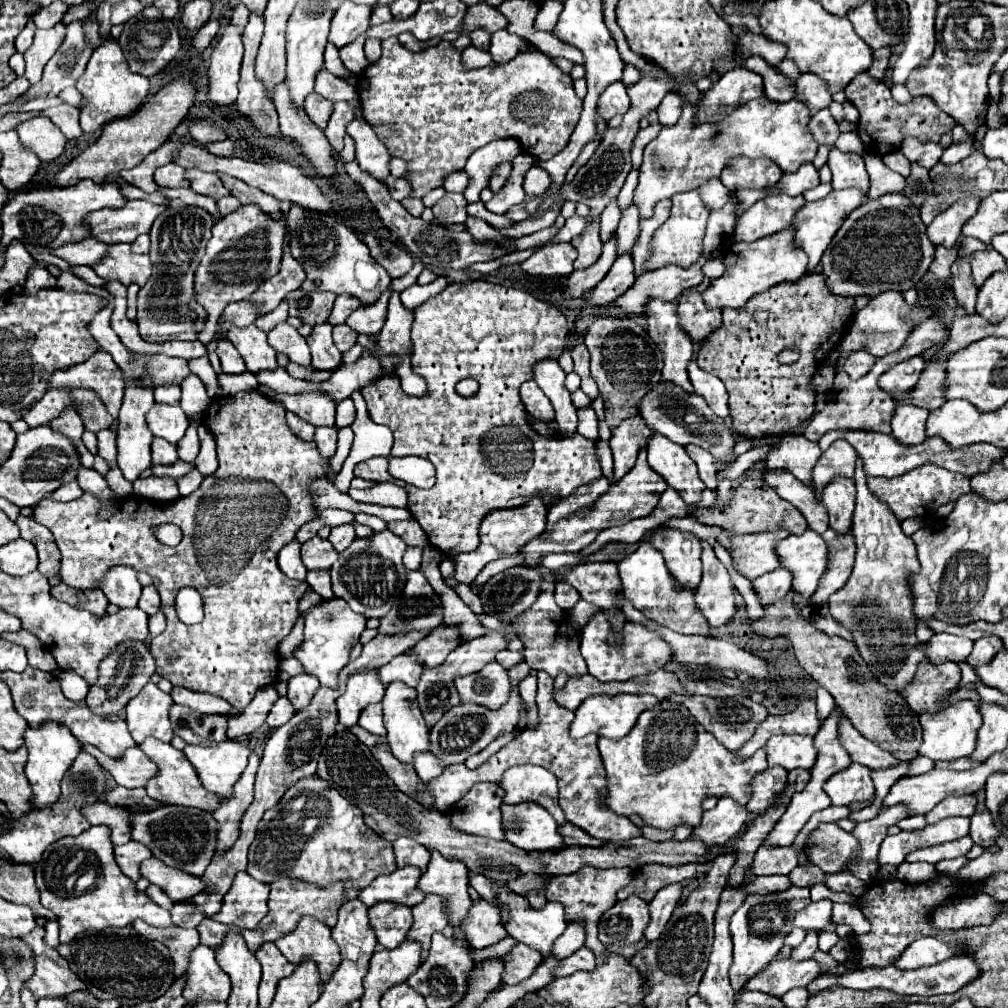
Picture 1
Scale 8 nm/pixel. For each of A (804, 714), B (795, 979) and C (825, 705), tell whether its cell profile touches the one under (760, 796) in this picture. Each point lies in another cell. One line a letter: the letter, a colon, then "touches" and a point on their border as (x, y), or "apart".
A: apart
B: apart
C: apart

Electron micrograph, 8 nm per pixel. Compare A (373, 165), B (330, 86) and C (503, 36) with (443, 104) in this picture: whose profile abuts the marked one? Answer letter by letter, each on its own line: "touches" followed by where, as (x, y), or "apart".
A: touches (386, 146)
B: touches (356, 94)
C: touches (513, 58)

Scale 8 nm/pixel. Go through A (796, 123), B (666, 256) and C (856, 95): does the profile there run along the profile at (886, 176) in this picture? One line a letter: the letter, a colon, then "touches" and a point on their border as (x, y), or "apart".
A: apart
B: apart
C: touches (874, 153)

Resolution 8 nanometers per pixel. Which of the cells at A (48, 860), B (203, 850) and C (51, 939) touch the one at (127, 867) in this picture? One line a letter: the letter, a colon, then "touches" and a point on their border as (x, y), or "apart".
A: touches (121, 869)
B: touches (143, 845)
C: apart

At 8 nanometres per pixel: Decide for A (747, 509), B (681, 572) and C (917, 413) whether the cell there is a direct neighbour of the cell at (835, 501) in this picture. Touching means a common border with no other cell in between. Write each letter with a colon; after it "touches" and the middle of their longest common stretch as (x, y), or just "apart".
A: apart
B: apart
C: apart

